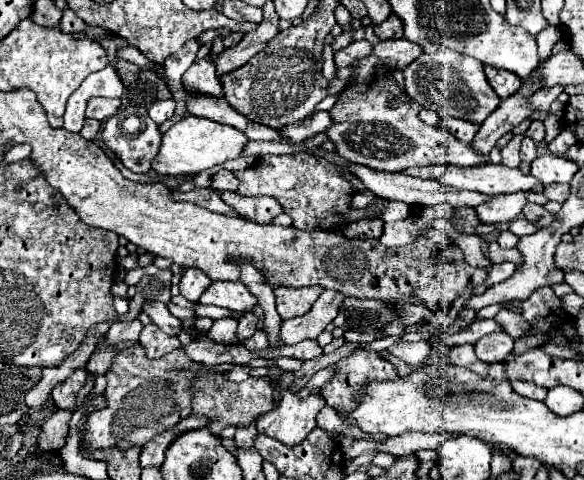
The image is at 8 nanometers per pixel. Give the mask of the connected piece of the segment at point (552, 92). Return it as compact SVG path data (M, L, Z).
M544 87L544 89L540 89L538 93L534 93L532 97L530 97L530 103L534 105L534 109L538 109L538 111L550 111L550 103L560 95L564 91L564 87Z

